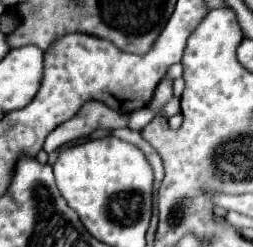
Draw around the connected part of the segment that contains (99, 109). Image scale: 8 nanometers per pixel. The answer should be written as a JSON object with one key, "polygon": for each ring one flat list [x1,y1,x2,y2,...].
{"polygon":[[89,100,71,120,57,126,45,140,47,154,59,148,61,144,73,142,77,138,89,136,95,128,121,128,121,124,129,124,129,112,117,112,105,106,103,102]]}

